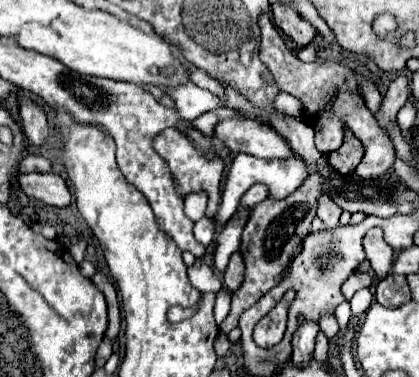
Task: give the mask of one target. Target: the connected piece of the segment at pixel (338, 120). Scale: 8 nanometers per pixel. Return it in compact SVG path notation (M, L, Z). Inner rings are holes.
M260 16L260 30L262 30L262 42L260 42L260 60L270 68L270 72L276 76L276 82L280 84L282 92L288 92L296 96L304 104L304 120L314 128L316 132L316 146L320 152L334 152L342 146L344 128L350 128L354 136L362 142L366 154L362 162L356 168L356 174L362 178L378 178L394 164L394 146L390 138L376 128L376 118L366 108L364 98L360 94L360 84L356 82L356 76L350 72L348 66L338 62L324 62L324 64L306 64L298 60L284 44L280 34L270 22L270 16Z

